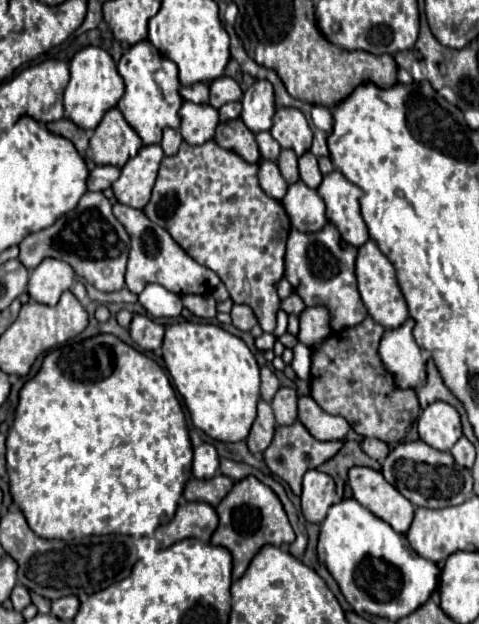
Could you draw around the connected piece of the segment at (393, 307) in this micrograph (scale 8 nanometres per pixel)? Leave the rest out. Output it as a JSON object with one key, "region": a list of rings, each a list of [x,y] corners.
{"region":[[[368,240],[364,246],[358,248],[358,260],[356,260],[356,276],[358,276],[358,290],[362,296],[364,306],[368,308],[368,314],[374,322],[382,324],[386,330],[398,328],[408,318],[408,306],[406,300],[398,288],[396,272],[390,260],[380,252],[378,244],[374,240]]]}

